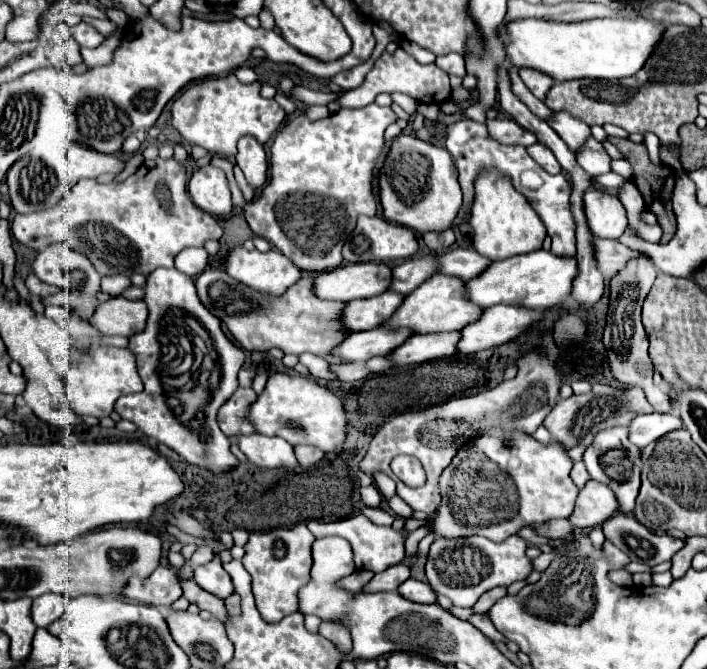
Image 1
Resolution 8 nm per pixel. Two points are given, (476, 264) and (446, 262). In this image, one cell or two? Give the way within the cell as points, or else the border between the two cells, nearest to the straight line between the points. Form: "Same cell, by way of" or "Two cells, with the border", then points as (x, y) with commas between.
Same cell, by way of (470, 267)

